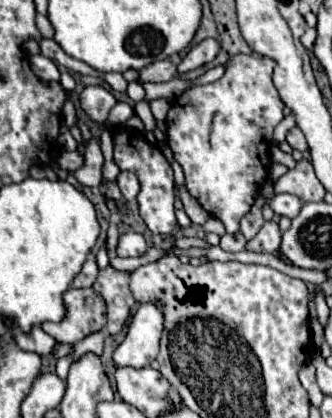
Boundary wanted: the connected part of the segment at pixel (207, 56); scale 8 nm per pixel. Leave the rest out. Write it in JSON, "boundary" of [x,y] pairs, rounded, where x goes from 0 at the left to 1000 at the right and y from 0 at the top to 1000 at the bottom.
{"boundary":[[[608,96],[602,105],[590,105],[536,153],[536,172],[566,172],[584,167],[596,158],[614,158],[620,148],[639,148],[657,129],[657,96]]]}

